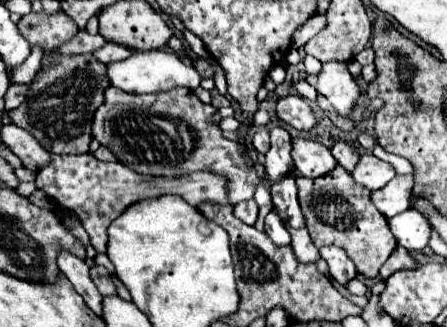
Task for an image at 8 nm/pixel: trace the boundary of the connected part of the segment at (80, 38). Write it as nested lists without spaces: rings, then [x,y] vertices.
[[[82,29],[82,31],[78,31],[78,35],[74,39],[70,39],[66,45],[60,47],[60,53],[70,53],[70,55],[74,55],[74,53],[94,53],[96,49],[104,47],[106,43],[108,41],[104,41],[104,37],[100,37],[100,33],[90,35],[86,29]]]

